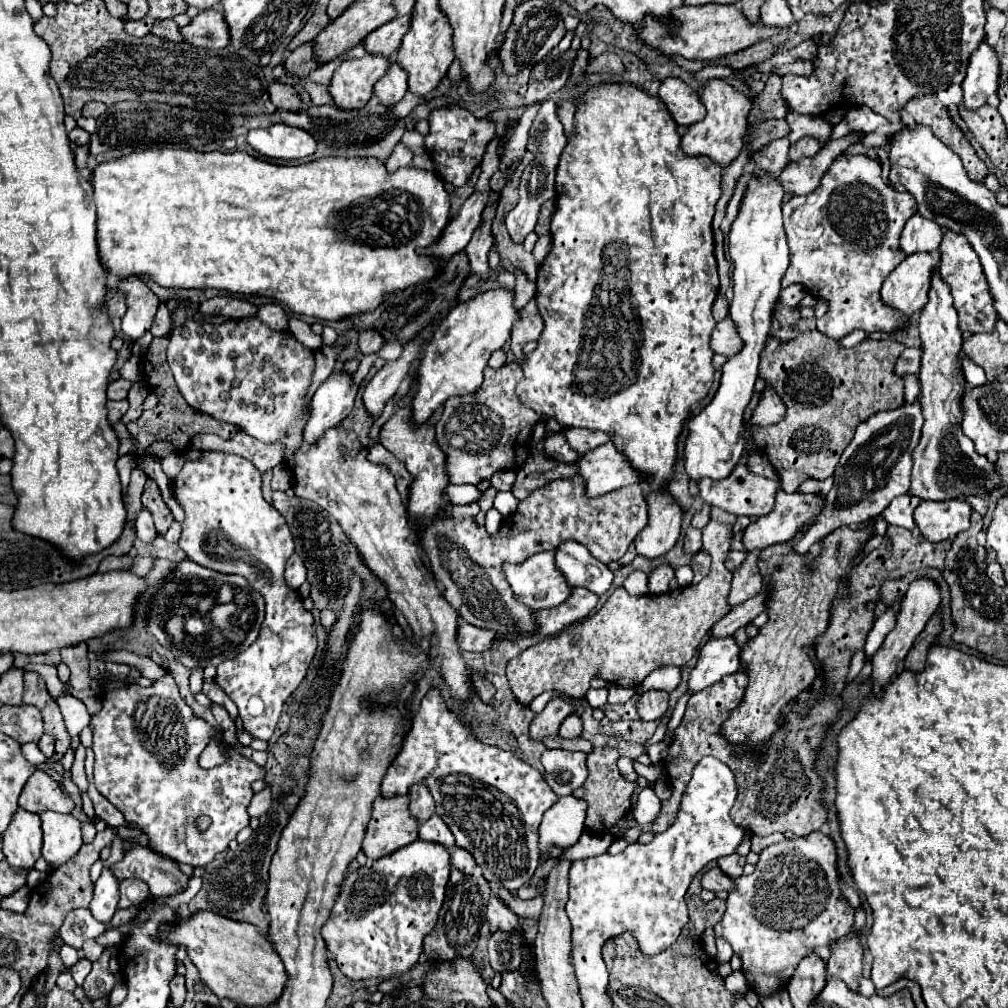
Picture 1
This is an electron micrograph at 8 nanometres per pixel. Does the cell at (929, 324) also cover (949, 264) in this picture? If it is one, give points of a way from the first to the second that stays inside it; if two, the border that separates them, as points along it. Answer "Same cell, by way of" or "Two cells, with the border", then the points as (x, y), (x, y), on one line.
Two cells, with the border (937, 269), (939, 269), (943, 281), (948, 283), (948, 286), (951, 288), (954, 308), (957, 310), (959, 320), (958, 326), (963, 333)

